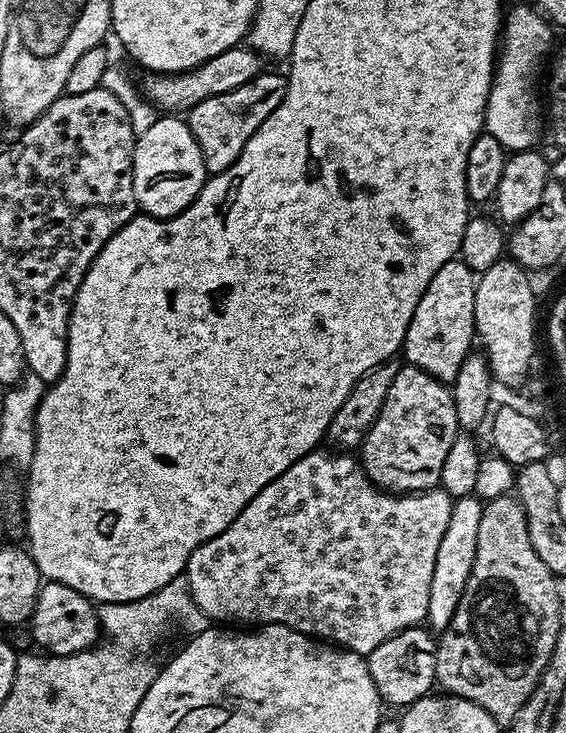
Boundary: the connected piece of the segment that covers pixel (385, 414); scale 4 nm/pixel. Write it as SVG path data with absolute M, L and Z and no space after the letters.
M405 363L398 374L394 374L394 382L390 382L390 394L386 394L374 426L364 435L365 477L377 488L393 494L411 494L437 487L442 462L446 462L446 454L450 446L454 446L459 428L451 387L426 374L426 370Z

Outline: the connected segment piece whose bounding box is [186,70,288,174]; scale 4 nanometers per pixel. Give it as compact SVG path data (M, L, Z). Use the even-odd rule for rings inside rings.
M265 70L255 76L246 86L238 86L238 90L230 90L226 94L214 94L214 98L206 98L198 102L198 106L187 109L186 123L194 134L198 146L202 150L202 158L206 170L210 174L218 174L226 170L242 154L246 142L278 110L286 94L287 79L271 70Z

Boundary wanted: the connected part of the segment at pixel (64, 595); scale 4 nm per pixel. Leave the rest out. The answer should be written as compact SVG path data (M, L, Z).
M50 580L40 585L36 609L30 621L32 636L41 644L45 653L53 656L69 656L75 652L86 652L101 639L102 620L96 617L97 605L78 590Z

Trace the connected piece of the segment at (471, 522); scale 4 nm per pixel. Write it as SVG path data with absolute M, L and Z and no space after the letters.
M475 494L455 497L450 526L446 526L446 534L442 536L442 543L438 546L438 558L434 558L434 574L430 577L426 624L433 633L439 634L447 630L454 618L454 610L458 610L458 602L462 602L462 594L466 590L466 582L470 578L478 550L478 522L482 522L483 509L484 504Z

